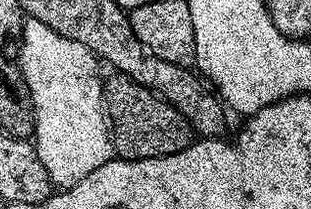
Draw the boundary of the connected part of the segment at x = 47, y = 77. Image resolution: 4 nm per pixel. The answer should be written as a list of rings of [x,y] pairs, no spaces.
[[[30,19],[22,29],[20,52],[20,68],[22,78],[30,89],[34,99],[34,131],[32,144],[38,150],[40,163],[44,163],[44,171],[48,171],[51,186],[59,190],[71,189],[80,179],[92,175],[96,167],[112,160],[114,142],[104,108],[104,77],[98,74],[99,58],[94,56],[84,43],[76,43],[72,39],[64,39],[52,27]]]

